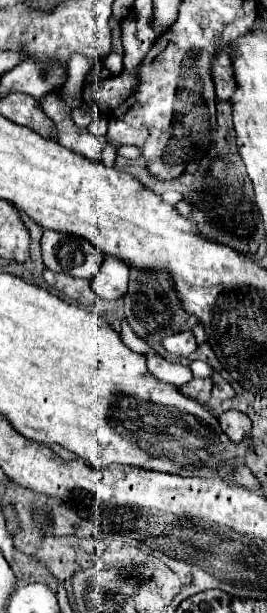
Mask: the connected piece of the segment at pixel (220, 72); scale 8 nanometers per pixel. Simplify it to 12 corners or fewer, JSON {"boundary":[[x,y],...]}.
{"boundary":[[216,53],[212,81],[218,99],[230,99],[234,79],[230,57]]}

